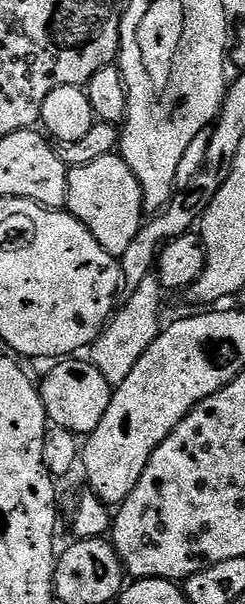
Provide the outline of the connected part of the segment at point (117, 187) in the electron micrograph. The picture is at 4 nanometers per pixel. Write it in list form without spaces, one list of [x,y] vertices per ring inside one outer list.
[[[117,153],[105,154],[67,173],[66,206],[96,236],[100,248],[115,256],[127,250],[144,225],[142,189],[132,168]]]

